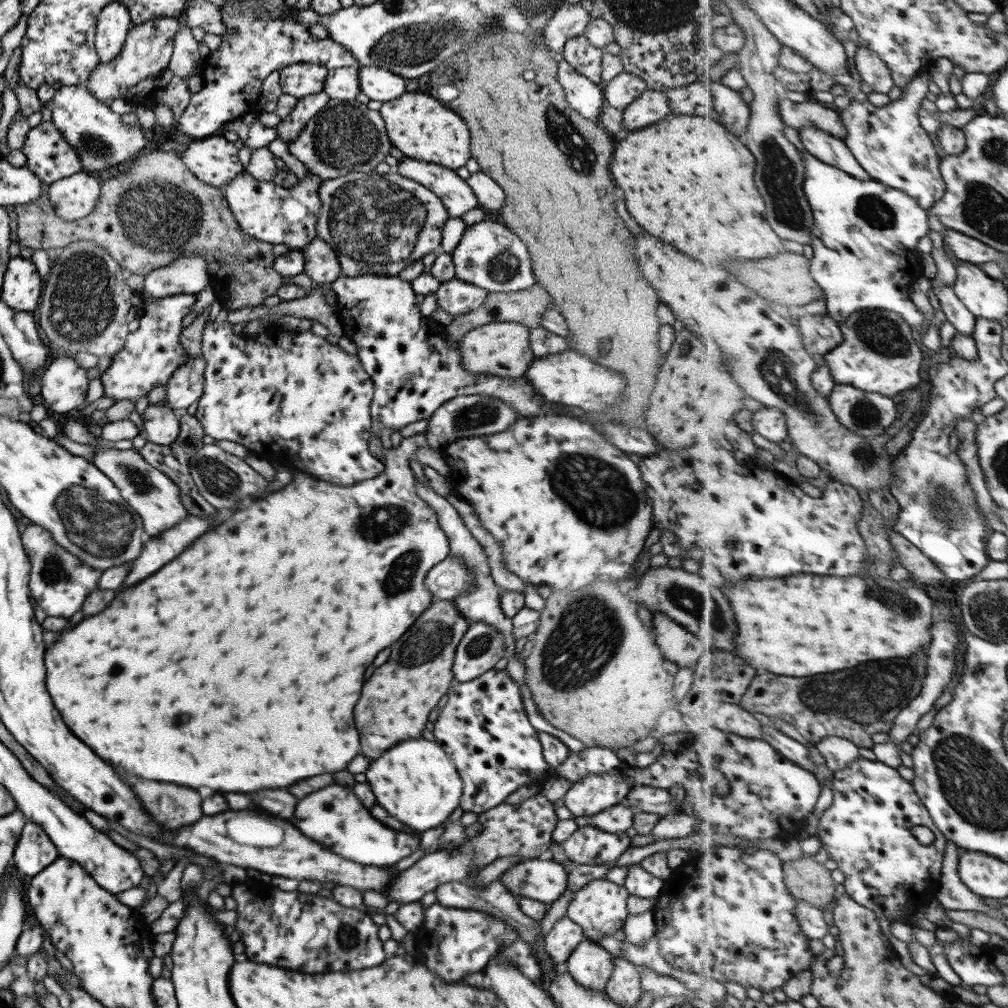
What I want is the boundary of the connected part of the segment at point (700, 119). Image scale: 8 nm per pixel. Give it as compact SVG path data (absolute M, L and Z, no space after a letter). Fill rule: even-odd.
M666 114L643 130L627 132L613 148L609 172L621 188L627 212L651 236L697 260L769 258L785 252L783 239L765 220L765 200L755 184L755 156L716 116Z

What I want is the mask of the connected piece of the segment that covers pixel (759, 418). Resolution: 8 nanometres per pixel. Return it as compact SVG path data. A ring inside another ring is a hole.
M765 407L755 412L752 424L756 432L774 444L789 439L790 429L787 428L787 416L777 408Z

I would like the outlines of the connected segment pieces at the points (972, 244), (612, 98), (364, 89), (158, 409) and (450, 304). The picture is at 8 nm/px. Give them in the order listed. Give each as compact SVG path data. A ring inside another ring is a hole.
M946 229L943 233L945 234L943 236L943 244L947 244L960 261L979 265L987 262L1001 261L1001 258L1005 256L1003 252L999 252L999 250L995 250L992 246L966 234L951 229Z
M621 71L611 80L602 83L602 97L604 103L613 108L623 110L635 97L646 89L643 80L628 72Z
M360 66L357 71L360 92L369 100L387 102L405 92L405 79L383 68Z
M165 400L158 405L148 404L141 415L147 440L158 445L173 443L179 434L178 413L173 408L169 408Z
M455 278L440 283L434 293L436 306L453 316L477 309L487 294L487 291Z

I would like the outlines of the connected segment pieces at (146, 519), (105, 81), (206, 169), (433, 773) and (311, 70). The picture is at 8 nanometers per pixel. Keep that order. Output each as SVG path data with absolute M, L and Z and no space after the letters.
M74 415L63 424L61 432L73 442L91 447L93 458L90 462L111 480L118 488L121 498L137 513L145 532L144 538L158 538L164 534L167 528L173 528L175 524L179 524L181 520L187 518L188 512L179 501L177 485L173 484L165 473L147 464L137 451L98 448L97 438L93 437Z
M153 17L141 24L132 25L127 31L119 56L110 62L98 64L88 75L85 89L93 93L100 103L107 105L119 98L119 95L125 93L130 86L141 81L143 77L155 75L165 69L173 50L173 37L177 33L179 20L176 17Z
M215 134L189 143L180 159L195 178L220 189L239 172L245 172L237 159L237 150L237 143Z
M422 737L391 746L376 760L369 762L367 772L364 774L367 776L367 784L371 786L376 805L383 808L392 818L399 820L401 824L419 832L425 832L445 822L459 805L462 794L461 780L445 752L434 741L429 742Z
M308 63L289 64L281 68L278 73L281 92L296 99L323 90L327 76L324 67Z

